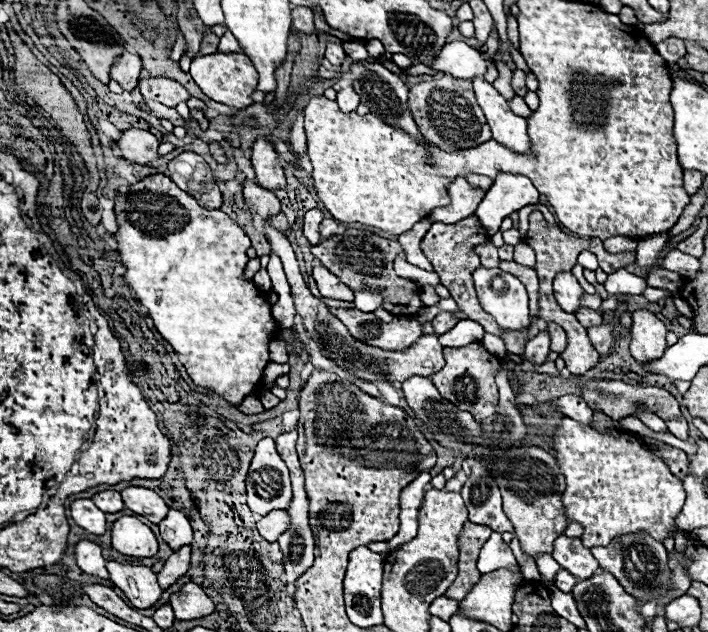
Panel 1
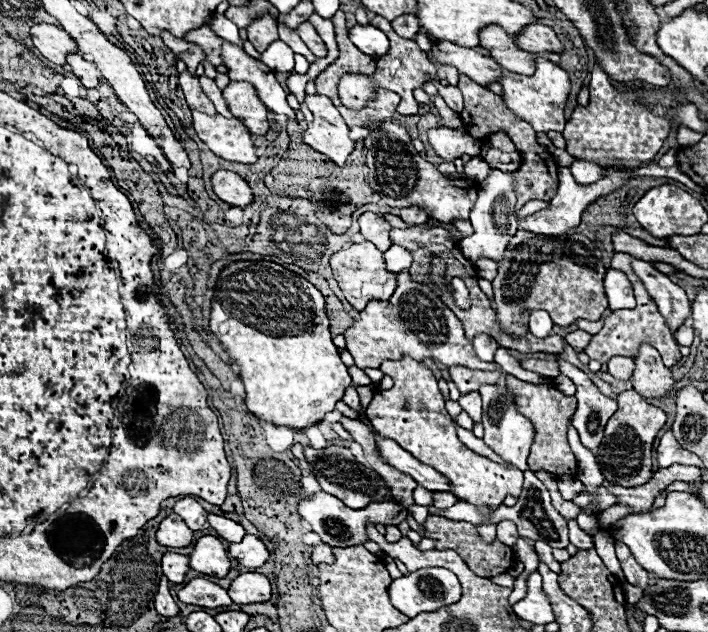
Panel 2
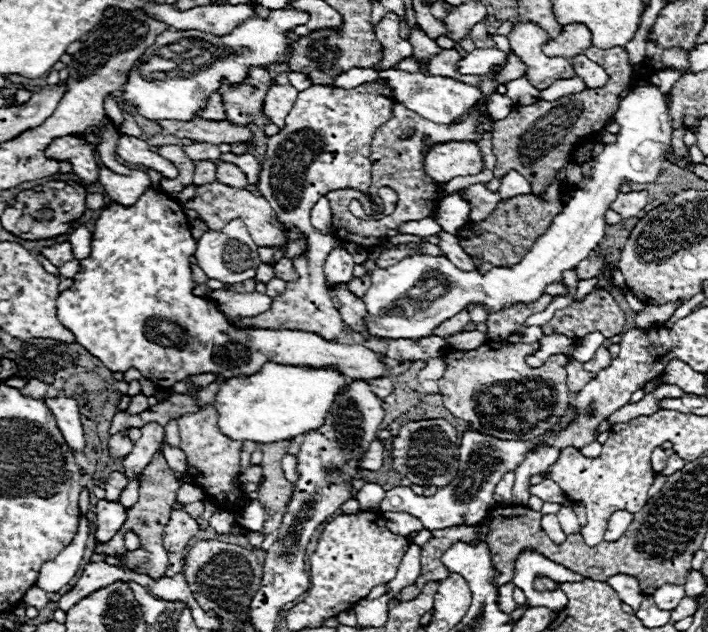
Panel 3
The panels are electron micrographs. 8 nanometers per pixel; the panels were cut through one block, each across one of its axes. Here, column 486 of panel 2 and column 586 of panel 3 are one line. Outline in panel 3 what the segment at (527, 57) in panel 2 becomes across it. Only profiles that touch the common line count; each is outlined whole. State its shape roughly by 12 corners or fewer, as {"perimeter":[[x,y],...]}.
{"perimeter":[[568,24],[544,46],[548,56],[572,58],[592,46],[584,24]]}

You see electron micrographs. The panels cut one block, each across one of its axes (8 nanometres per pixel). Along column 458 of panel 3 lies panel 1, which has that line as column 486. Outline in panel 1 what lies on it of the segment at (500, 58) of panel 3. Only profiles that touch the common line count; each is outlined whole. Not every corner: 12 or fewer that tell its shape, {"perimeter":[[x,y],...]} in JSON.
{"perimeter":[[460,40],[428,66],[456,78],[480,78],[488,62]]}

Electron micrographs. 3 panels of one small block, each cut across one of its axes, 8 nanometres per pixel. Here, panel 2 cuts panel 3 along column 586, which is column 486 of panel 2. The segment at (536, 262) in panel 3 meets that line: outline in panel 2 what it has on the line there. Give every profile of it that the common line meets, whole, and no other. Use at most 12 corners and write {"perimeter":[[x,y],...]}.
{"perimeter":[[490,168],[462,254],[500,264],[518,230],[514,174]]}

